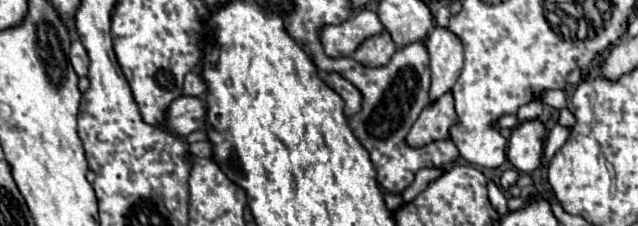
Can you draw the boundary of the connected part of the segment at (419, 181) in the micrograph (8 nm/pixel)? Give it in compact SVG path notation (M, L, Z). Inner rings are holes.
M430 168L430 170L420 170L414 178L414 182L402 192L404 202L410 202L412 198L416 198L416 194L420 194L420 190L424 190L424 186L428 186L428 182L432 182L432 178L436 178L436 174L440 174L440 170Z

